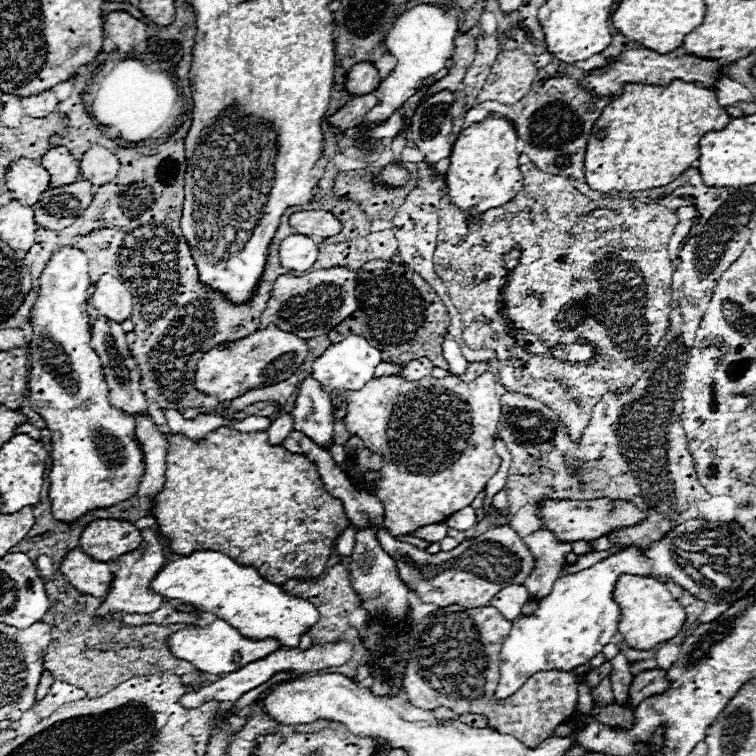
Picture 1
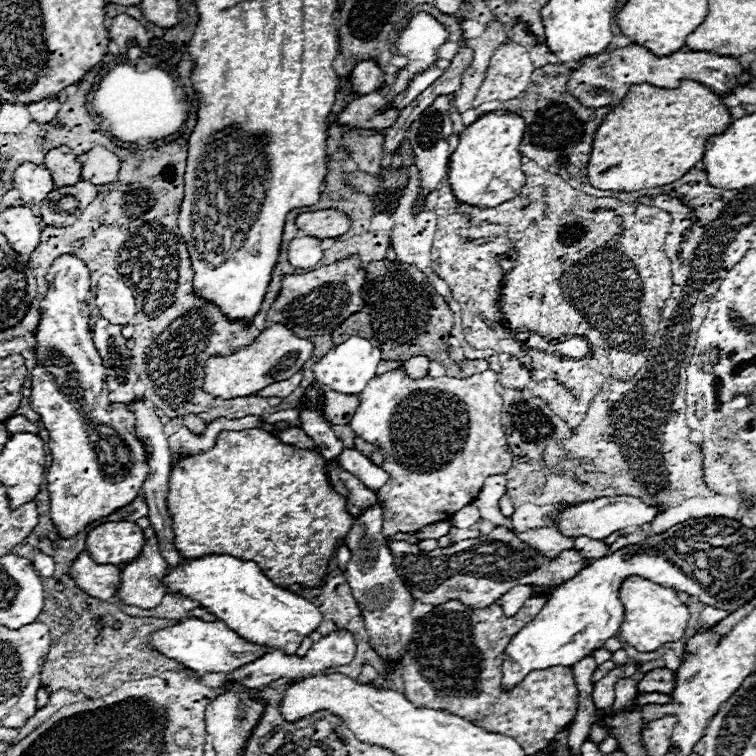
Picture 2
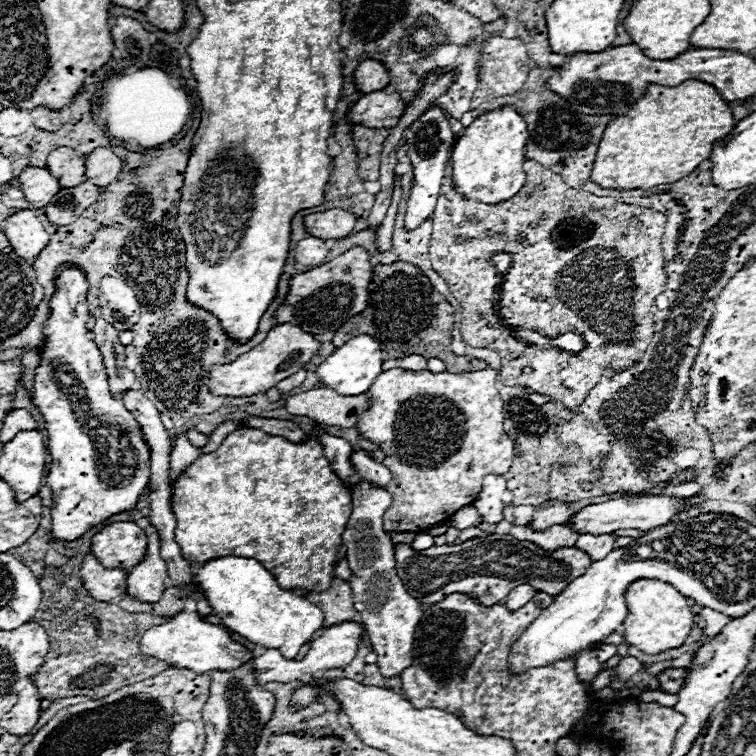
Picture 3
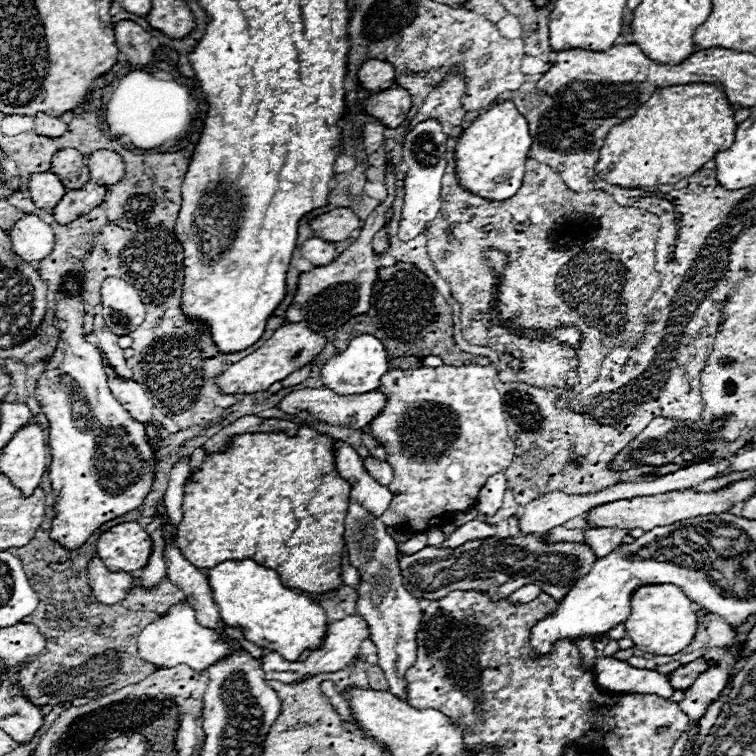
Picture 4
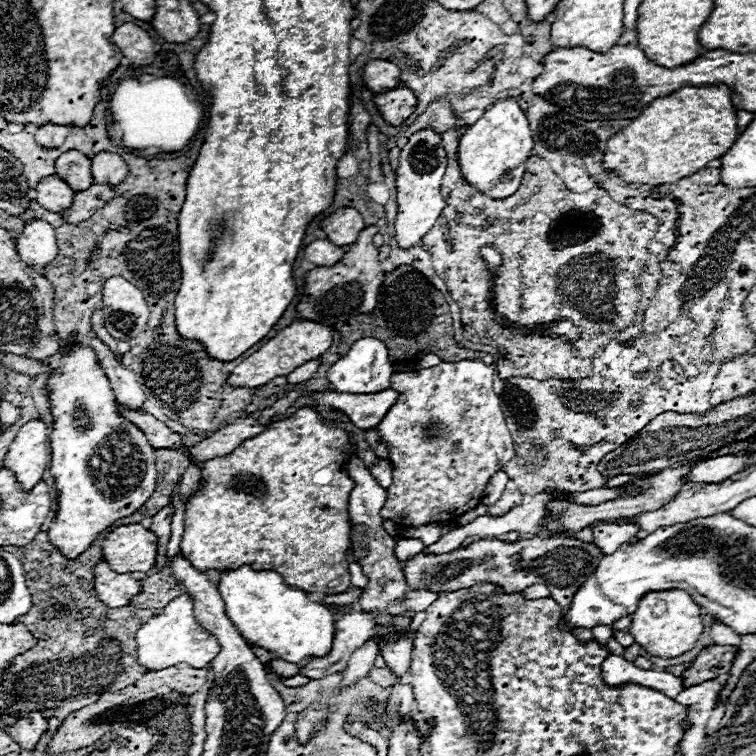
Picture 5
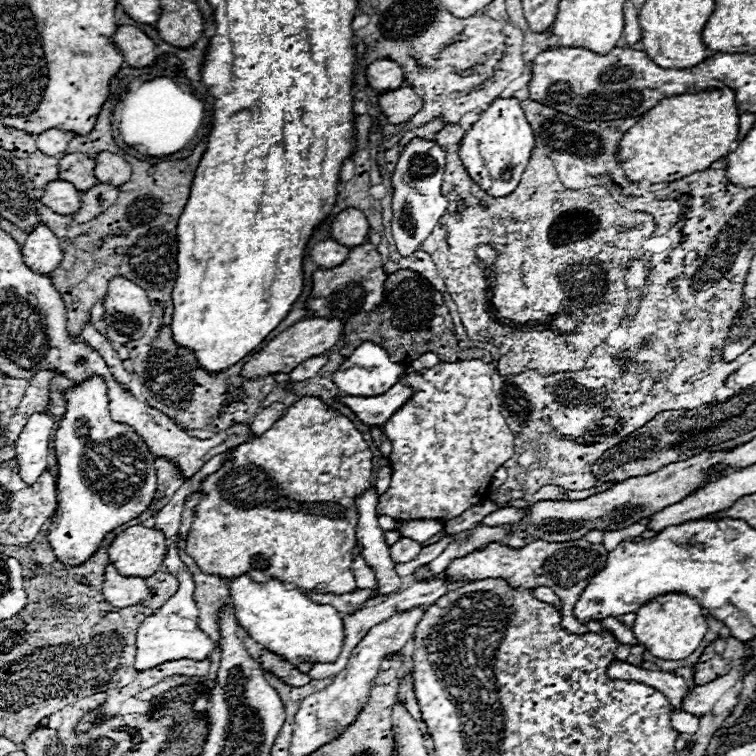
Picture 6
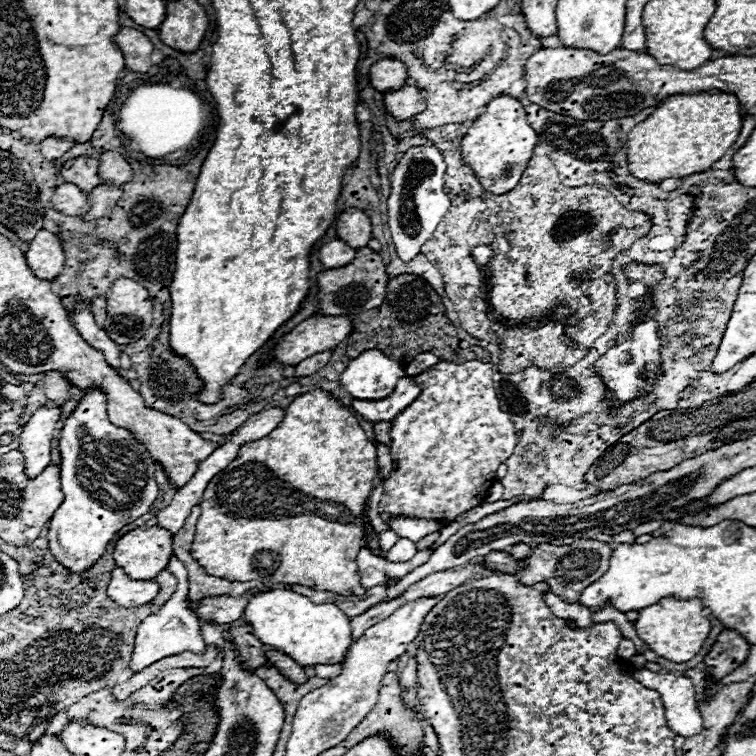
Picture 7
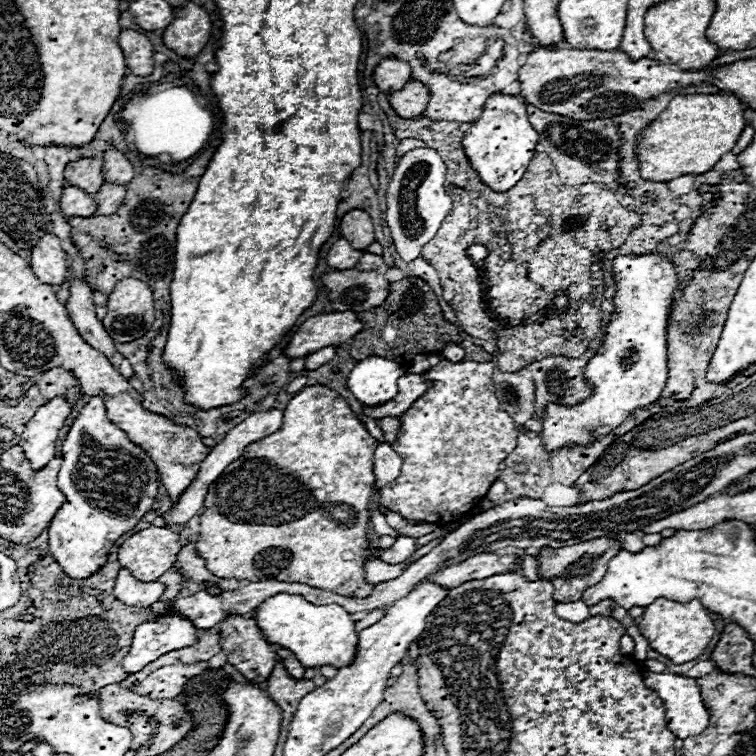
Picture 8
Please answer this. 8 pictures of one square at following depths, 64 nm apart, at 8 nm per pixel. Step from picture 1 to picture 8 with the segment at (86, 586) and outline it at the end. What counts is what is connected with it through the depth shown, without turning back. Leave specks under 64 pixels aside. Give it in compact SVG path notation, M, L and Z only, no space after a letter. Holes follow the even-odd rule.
M124 568L118 572L116 584L114 584L114 596L122 604L126 604L126 606L138 606L138 608L148 608L154 602L158 602L162 594L164 594L164 584L136 580Z

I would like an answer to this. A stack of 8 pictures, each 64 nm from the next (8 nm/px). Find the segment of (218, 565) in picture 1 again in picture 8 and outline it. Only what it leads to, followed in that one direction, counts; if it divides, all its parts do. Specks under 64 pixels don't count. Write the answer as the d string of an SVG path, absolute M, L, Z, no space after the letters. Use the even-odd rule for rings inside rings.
M280 592L264 600L264 604L260 604L256 612L252 612L252 618L256 620L256 626L270 644L278 644L280 648L290 650L304 668L316 668L316 666L342 668L352 664L354 660L358 634L354 630L352 616L338 604L316 606L310 604L300 594Z

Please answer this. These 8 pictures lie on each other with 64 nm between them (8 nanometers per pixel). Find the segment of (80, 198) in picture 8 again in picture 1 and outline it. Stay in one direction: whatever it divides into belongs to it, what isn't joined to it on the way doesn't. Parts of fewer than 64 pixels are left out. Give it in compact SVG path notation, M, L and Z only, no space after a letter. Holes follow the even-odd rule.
M18 158L6 170L6 186L22 204L36 204L40 194L48 190L48 170L28 158Z

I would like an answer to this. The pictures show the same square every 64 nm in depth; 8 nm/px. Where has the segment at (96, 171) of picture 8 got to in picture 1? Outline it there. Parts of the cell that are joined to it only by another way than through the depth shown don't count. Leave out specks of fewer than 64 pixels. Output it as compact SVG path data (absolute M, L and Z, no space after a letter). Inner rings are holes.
M56 146L56 148L48 150L40 158L40 164L44 168L48 168L48 172L50 172L50 184L48 186L72 184L72 182L76 182L76 176L80 174L78 162L74 160L74 156L64 146Z

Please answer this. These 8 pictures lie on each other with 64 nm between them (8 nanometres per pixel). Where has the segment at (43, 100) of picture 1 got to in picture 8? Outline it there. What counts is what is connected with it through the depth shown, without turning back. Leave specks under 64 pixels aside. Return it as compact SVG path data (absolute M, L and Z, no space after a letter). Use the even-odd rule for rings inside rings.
M46 146L46 164L48 164L48 174L50 174L50 190L52 190L52 196L54 196L54 202L58 204L58 198L60 198L60 192L64 188L64 168L66 164L70 162L68 160L68 152L70 148L68 146Z

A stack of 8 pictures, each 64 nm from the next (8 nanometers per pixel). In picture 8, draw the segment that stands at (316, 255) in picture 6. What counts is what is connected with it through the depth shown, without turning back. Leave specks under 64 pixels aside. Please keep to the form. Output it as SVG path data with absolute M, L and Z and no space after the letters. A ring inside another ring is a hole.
M340 238L340 240L336 240L336 242L330 246L330 250L328 250L328 254L326 254L326 262L328 262L330 268L346 270L346 268L356 266L358 260L360 260L360 256L362 256L360 250L354 250L348 240Z

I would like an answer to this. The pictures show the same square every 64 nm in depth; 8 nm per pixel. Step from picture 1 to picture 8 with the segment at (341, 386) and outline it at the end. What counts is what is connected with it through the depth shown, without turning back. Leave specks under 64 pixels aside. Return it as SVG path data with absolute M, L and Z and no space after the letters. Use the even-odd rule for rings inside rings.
M368 356L350 370L348 374L348 390L362 404L376 406L392 400L396 396L398 386L396 380L404 374L400 364L382 356Z

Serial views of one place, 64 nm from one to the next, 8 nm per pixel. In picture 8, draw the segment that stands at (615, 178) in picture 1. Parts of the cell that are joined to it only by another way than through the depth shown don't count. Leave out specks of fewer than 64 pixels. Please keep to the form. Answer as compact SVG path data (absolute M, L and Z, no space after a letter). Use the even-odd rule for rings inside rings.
M678 94L636 138L640 176L652 182L668 182L686 174L704 174L734 148L744 126L744 104L734 94Z

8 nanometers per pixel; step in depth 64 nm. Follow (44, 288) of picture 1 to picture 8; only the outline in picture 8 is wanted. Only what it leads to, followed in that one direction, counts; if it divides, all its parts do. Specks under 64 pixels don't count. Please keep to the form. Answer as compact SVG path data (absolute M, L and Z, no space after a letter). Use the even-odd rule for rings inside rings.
M92 396L74 418L62 442L62 466L58 484L66 496L66 502L60 506L60 512L56 512L52 524L48 526L50 552L70 578L86 578L108 560L108 552L116 540L126 530L134 528L146 512L150 512L150 506L158 494L158 470L150 456L138 448L124 430L108 420L104 400L100 396Z

